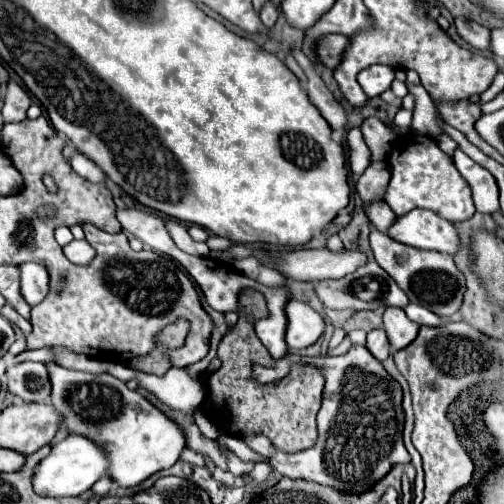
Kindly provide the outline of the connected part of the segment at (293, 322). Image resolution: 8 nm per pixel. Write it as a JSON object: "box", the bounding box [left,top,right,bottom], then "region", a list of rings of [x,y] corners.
{"box":[285,299,325,349],"region":[[[291,299],[285,305],[285,317],[287,317],[285,343],[289,345],[289,349],[303,349],[313,345],[325,331],[323,317],[307,303],[301,303],[297,299]]]}

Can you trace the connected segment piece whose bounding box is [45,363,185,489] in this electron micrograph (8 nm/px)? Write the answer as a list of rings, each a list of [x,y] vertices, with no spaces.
[[[45,363],[49,369],[49,381],[51,381],[51,405],[61,413],[63,423],[67,425],[69,435],[83,435],[97,443],[109,457],[109,469],[107,475],[123,489],[137,487],[145,479],[149,479],[153,473],[169,469],[179,459],[183,447],[185,447],[185,435],[183,431],[165,417],[157,407],[153,407],[145,397],[141,397],[137,391],[131,391],[123,381],[109,373],[85,373],[85,371],[71,371],[57,363]]]

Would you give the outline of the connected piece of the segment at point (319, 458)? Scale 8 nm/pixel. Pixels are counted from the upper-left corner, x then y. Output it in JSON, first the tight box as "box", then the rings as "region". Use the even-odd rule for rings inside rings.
{"box":[245,345,411,495],"region":[[[353,345],[339,357],[299,357],[289,355],[277,363],[277,373],[287,373],[293,361],[305,361],[317,365],[325,375],[323,405],[317,413],[319,437],[313,447],[299,451],[297,455],[283,453],[271,445],[265,435],[245,435],[251,449],[265,453],[273,469],[289,479],[305,479],[319,485],[333,487],[343,493],[361,495],[381,481],[393,465],[411,463],[411,457],[403,445],[405,411],[401,405],[401,385],[385,371],[365,345]]]}

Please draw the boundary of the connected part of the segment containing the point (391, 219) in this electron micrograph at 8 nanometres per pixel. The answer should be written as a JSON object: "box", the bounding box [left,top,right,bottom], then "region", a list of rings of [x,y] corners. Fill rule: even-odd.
{"box":[367,201,397,233],"region":[[[379,201],[379,203],[371,203],[367,207],[367,217],[369,221],[381,231],[381,233],[387,233],[389,227],[397,221],[397,215],[389,209],[389,205],[385,201]]]}

